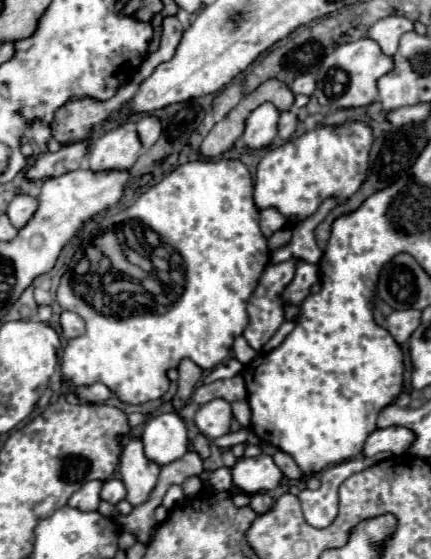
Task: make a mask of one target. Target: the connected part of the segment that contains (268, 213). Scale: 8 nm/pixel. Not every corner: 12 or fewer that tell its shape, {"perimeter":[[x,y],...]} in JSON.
{"perimeter":[[277,208],[259,210],[261,232],[273,232],[291,224]]}

